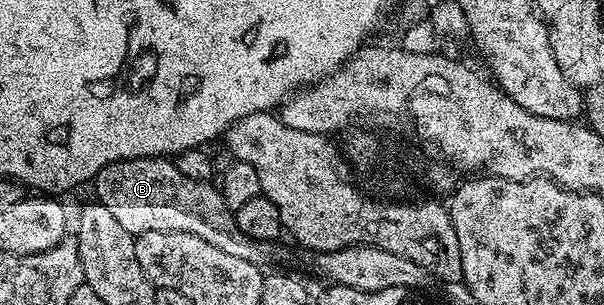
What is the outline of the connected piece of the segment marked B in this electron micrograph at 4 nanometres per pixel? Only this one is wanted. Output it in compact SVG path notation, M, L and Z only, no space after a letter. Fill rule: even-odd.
M157 156L110 164L102 168L93 181L94 199L103 204L105 210L110 210L113 218L117 218L117 222L134 237L149 230L197 234L197 238L205 238L209 246L245 258L245 262L253 262L258 268L267 270L275 266L270 264L282 258L282 243L249 238L249 234L237 226L234 211L225 202L222 191L213 185L205 180L187 178L175 162Z

